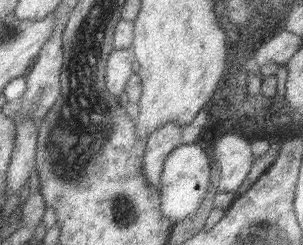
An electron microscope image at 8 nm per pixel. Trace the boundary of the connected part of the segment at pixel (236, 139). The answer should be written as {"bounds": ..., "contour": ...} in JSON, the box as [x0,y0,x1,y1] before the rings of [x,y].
{"bounds":[207,135,255,193],"contour":[[[219,135],[213,143],[207,145],[207,151],[215,157],[221,169],[217,193],[235,193],[255,161],[249,141],[239,135]]]}

